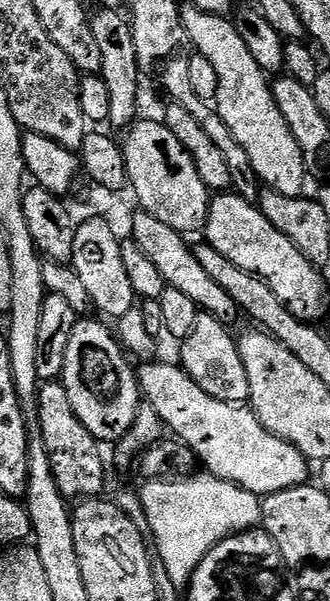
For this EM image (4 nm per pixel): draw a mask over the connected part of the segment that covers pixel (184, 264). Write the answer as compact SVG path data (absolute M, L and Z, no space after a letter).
M138 210L131 239L132 242L139 245L139 249L143 249L143 253L147 253L147 257L155 265L155 269L159 269L159 273L163 273L166 284L179 289L179 293L191 297L191 301L195 301L195 305L204 314L213 315L226 325L232 324L232 319L239 315L239 308L235 305L235 301L231 301L231 297L227 297L227 293L222 287L215 285L215 281L211 281L211 277L207 277L203 265L199 265L196 250L185 244L188 242L186 236L181 232L171 229L171 225L163 225L163 221L159 221L159 217L151 217L146 211Z

